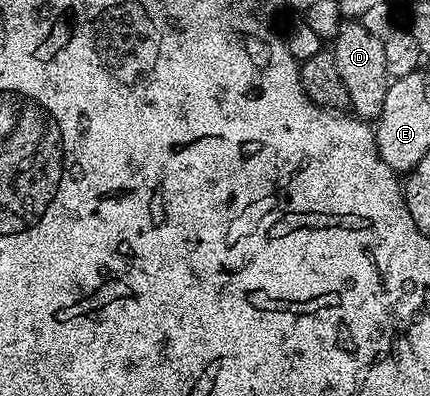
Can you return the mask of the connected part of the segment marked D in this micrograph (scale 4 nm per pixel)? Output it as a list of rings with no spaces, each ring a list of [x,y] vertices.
[[[346,20],[332,40],[332,53],[336,60],[336,68],[340,72],[340,80],[344,80],[344,88],[348,88],[353,117],[363,120],[378,119],[384,108],[386,89],[392,81],[389,72],[386,71],[382,39],[368,28],[364,28],[362,21]]]

